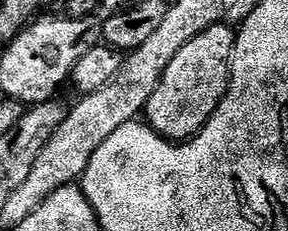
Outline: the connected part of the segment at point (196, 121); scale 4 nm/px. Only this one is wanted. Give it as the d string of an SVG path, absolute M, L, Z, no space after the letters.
M231 25L206 27L202 35L190 39L190 43L186 43L186 47L182 47L178 55L170 59L170 67L166 67L143 111L146 123L159 137L179 143L196 137L198 131L206 127L210 115L214 115L220 100L228 91L236 35L237 30Z

